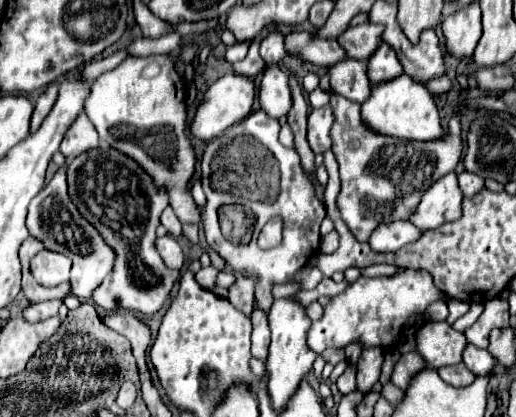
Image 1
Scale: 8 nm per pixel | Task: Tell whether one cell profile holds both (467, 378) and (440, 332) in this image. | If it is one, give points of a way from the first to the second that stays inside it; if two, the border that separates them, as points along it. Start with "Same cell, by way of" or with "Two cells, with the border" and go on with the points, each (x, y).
Two cells, with the border (437, 369), (443, 368), (444, 366), (451, 366), (463, 363)

